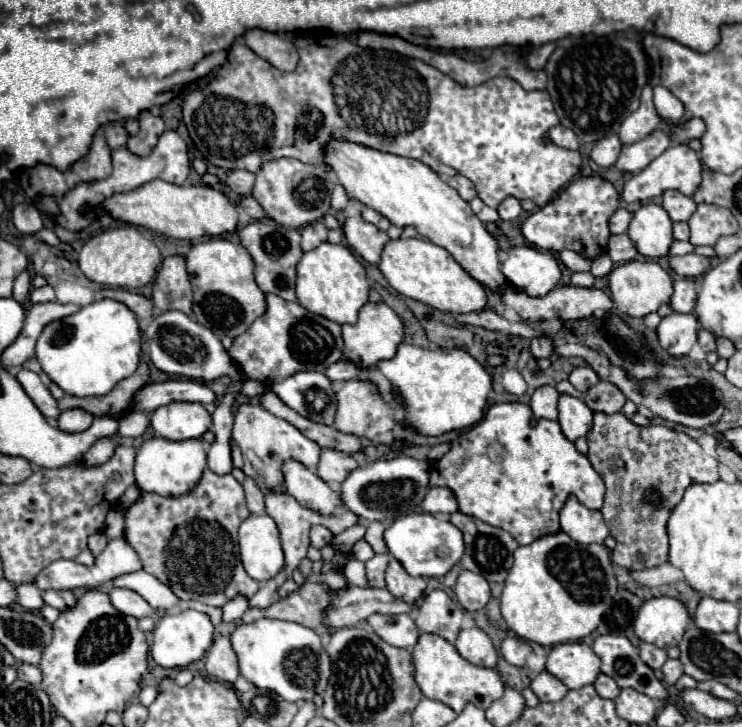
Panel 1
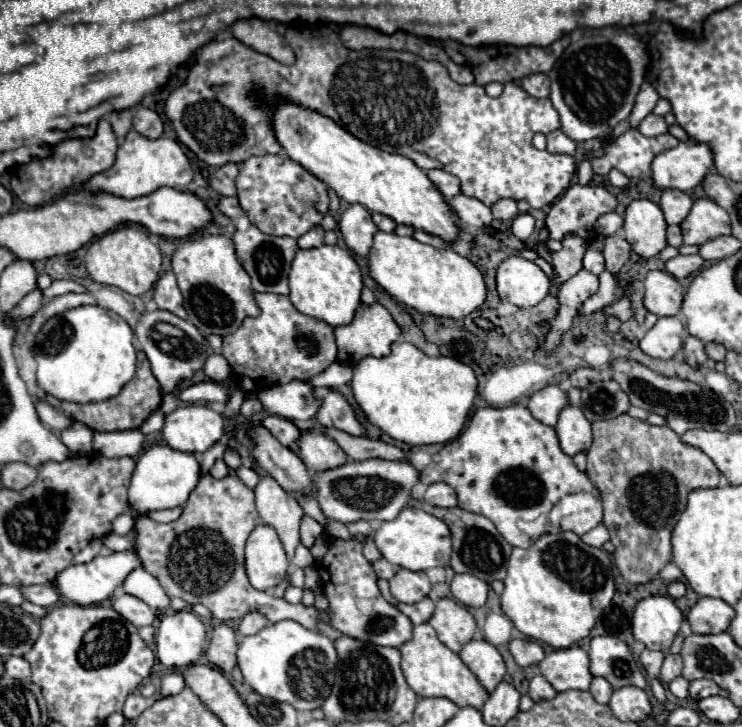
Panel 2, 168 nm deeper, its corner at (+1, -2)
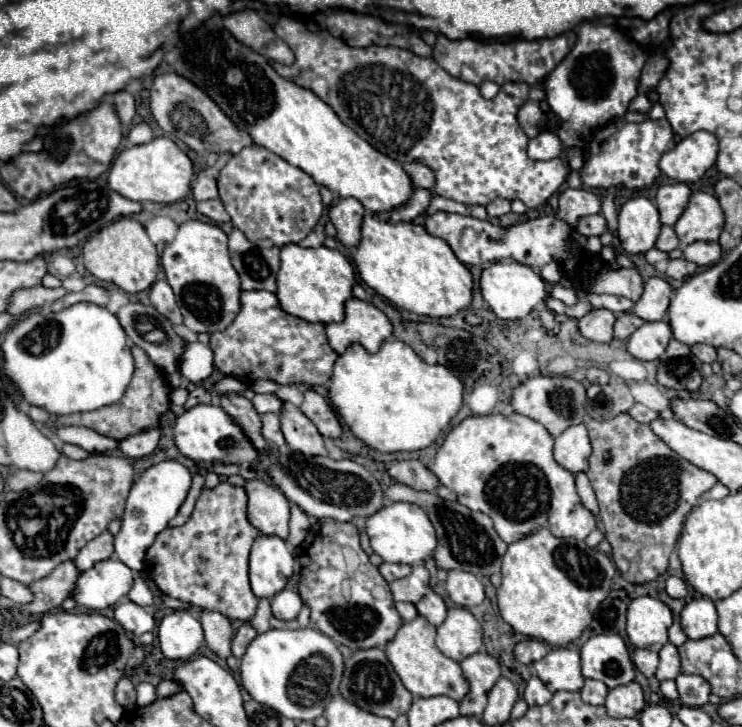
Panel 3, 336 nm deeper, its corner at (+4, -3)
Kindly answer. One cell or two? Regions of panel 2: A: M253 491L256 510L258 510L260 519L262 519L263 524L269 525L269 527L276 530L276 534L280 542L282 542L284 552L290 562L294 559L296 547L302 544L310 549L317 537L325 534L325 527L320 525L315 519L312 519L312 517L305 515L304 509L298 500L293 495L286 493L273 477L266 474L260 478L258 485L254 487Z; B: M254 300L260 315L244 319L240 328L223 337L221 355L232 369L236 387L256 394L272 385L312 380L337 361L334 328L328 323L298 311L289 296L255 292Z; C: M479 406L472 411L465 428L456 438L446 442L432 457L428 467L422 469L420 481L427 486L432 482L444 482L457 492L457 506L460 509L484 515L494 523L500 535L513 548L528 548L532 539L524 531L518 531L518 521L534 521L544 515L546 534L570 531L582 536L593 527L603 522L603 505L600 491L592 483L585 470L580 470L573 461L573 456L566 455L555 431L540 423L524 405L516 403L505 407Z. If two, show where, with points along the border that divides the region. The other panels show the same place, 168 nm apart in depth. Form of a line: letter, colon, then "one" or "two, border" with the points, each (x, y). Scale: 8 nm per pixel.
A: two, border (305, 515), (299, 525), (299, 541), (301, 543)
B: one
C: one

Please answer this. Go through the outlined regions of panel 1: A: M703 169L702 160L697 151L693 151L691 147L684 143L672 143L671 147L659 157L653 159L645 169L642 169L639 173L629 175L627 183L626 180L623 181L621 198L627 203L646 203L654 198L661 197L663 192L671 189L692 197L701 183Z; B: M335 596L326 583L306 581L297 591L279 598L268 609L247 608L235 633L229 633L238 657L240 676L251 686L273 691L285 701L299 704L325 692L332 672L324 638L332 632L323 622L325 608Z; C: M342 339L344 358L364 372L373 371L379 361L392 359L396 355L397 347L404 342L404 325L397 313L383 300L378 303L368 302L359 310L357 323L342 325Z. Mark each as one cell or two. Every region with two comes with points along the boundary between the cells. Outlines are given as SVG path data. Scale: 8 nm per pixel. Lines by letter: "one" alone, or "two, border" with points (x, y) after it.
A: one
B: two, border (240, 622), (253, 622), (263, 616), (293, 620), (312, 628), (324, 637)
C: one

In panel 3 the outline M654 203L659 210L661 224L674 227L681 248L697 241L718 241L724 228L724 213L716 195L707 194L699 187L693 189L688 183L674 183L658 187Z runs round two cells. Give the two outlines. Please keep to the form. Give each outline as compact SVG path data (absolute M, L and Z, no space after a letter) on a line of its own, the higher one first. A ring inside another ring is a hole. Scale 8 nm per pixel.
M688 183L662 185L656 189L654 203L662 225L674 227L681 217L693 188Z
M699 187L693 189L692 194L689 195L689 201L687 201L685 210L683 210L681 217L674 225L675 232L679 237L680 247L685 247L687 244L697 241L718 241L723 228L724 213L716 195L707 194L707 192L703 192Z

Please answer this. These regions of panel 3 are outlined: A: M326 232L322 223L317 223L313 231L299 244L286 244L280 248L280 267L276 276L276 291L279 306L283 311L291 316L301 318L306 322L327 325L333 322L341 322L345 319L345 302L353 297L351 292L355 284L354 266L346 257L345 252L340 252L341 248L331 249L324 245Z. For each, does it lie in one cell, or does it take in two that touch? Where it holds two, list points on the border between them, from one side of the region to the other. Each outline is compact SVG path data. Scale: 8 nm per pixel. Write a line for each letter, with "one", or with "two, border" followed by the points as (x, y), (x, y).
A: two, border (299, 245), (305, 247), (319, 247), (323, 245)

